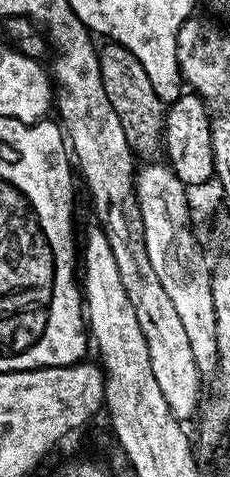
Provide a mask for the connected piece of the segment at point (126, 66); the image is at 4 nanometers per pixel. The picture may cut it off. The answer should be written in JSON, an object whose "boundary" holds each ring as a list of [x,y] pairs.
{"boundary":[[[108,41],[98,47],[99,67],[101,68],[101,84],[105,84],[105,96],[109,96],[109,104],[113,104],[113,112],[121,120],[121,128],[125,128],[125,136],[129,140],[132,151],[143,160],[151,160],[164,149],[163,119],[165,103],[153,92],[153,84],[149,84],[149,72],[141,68],[141,60],[129,52],[121,44]]]}

